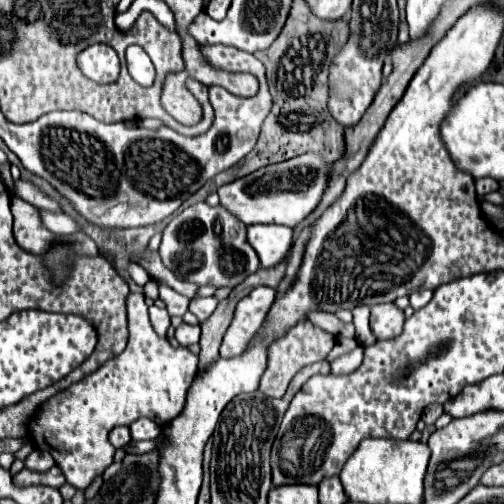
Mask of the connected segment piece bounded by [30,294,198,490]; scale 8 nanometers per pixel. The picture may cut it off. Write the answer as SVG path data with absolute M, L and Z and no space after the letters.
M144 294L128 296L128 326L130 340L122 354L46 400L42 412L30 422L34 446L54 456L56 464L64 470L66 482L74 488L86 490L112 464L116 452L108 442L112 428L130 426L140 416L154 420L158 426L172 422L184 410L188 388L196 378L198 356L182 346L172 348L166 338L156 336L148 320Z

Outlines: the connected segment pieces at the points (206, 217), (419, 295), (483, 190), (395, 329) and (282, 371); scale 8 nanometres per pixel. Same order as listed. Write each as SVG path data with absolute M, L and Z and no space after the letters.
M206 202L192 204L172 218L172 222L164 228L160 256L182 280L224 282L224 286L232 288L260 268L258 254L246 240L246 224L224 206L210 206Z
M414 290L408 298L410 298L410 306L412 306L414 310L418 310L418 308L422 308L422 306L426 306L426 304L430 302L432 290Z
M481 178L475 181L475 189L478 196L482 197L490 192L497 191L500 187L498 181L492 178Z
M376 304L370 314L370 328L376 340L390 340L400 336L404 326L404 312L394 304Z
M300 320L296 326L288 328L286 334L282 338L278 338L276 342L272 342L268 346L268 364L266 364L266 370L260 378L260 386L258 386L258 392L266 394L266 396L272 396L272 398L280 398L284 396L290 380L294 378L294 374L298 370L302 370L304 366L312 364L312 362L322 362L328 352L334 348L336 344L336 336L314 326L312 322L308 320Z

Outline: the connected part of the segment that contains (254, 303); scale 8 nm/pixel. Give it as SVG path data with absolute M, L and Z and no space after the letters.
M258 286L238 302L232 324L226 330L220 346L220 358L234 358L244 352L246 342L258 332L274 304L274 298L276 292L270 286Z

